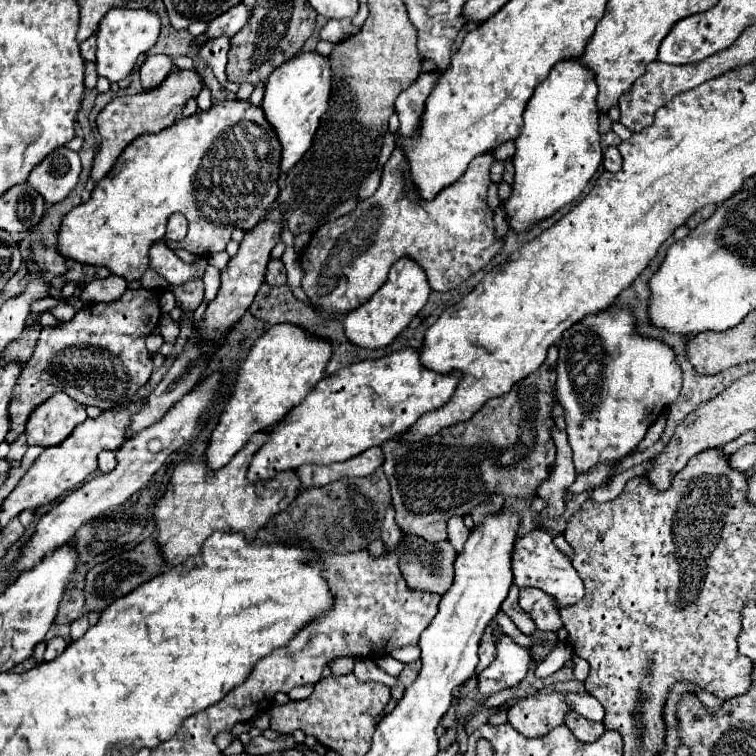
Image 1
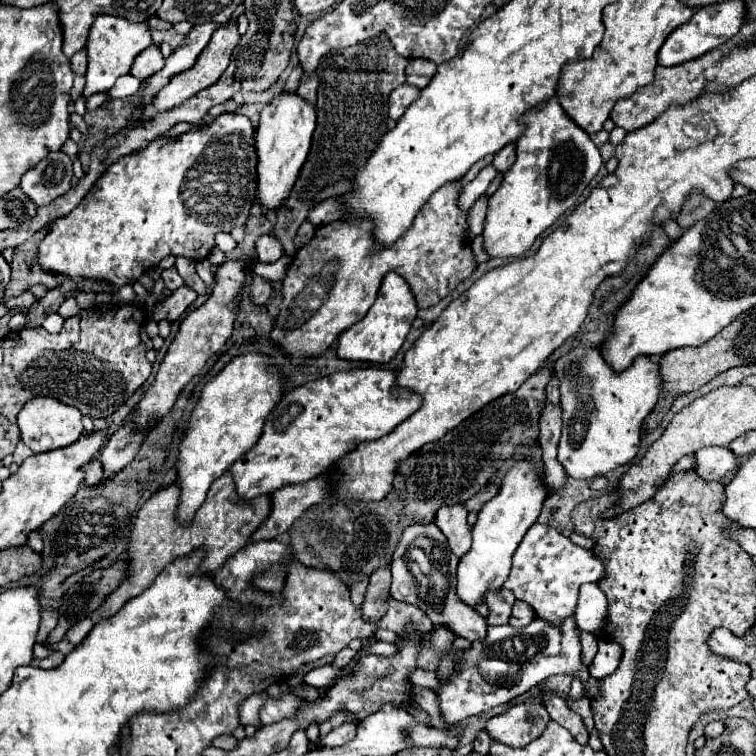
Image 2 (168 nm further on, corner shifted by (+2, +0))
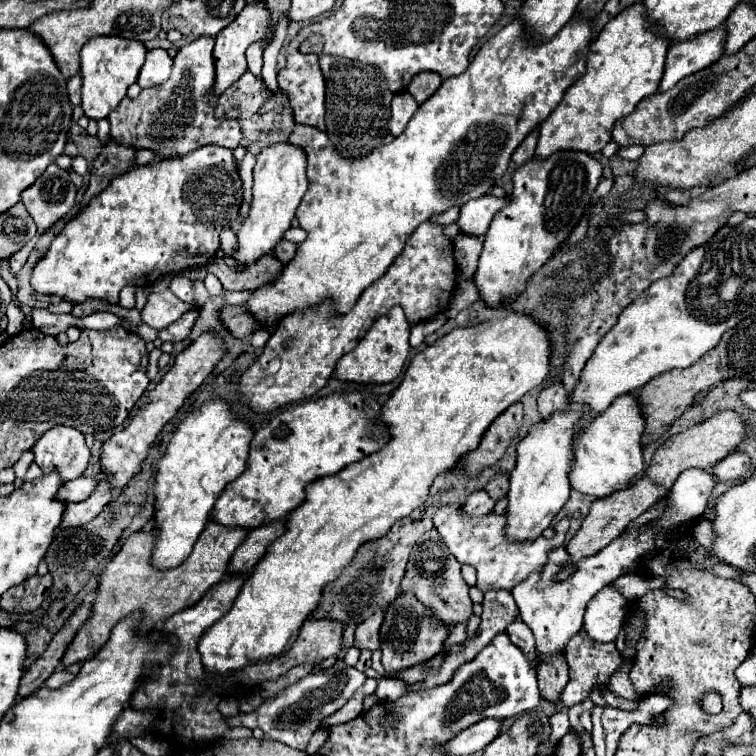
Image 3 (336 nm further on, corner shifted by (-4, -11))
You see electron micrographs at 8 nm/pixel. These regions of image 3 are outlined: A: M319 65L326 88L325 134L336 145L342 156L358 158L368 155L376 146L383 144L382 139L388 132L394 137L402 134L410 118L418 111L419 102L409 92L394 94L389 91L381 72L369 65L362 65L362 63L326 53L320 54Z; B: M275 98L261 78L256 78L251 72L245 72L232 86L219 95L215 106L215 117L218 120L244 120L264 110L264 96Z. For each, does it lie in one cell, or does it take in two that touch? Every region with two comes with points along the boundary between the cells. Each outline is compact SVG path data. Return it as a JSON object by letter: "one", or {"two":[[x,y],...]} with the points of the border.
{"A":{"two":[[395,94],[390,103],[390,116],[387,124],[389,131]]},"B":"one"}

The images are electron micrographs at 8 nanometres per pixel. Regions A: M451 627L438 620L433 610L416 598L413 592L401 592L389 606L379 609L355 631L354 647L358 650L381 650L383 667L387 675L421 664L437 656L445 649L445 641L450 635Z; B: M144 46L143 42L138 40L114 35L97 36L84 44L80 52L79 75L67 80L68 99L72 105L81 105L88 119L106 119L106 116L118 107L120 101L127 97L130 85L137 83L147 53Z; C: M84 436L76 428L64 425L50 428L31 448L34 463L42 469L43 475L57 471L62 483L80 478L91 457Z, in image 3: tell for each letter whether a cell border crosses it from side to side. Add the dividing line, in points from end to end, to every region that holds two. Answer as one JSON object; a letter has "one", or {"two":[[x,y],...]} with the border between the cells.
{"A":{"two":[[385,609],[378,631],[379,648]]},"B":{"two":[[79,74],[80,89],[81,104]]},"C":"one"}

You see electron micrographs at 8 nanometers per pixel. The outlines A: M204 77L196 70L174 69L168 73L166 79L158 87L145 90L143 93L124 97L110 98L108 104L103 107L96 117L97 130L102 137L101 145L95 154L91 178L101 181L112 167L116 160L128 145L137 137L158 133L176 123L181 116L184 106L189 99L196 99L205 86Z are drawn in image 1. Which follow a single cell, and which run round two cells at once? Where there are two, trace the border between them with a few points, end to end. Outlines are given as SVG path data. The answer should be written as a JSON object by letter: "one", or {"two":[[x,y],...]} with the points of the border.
{"A":"one"}

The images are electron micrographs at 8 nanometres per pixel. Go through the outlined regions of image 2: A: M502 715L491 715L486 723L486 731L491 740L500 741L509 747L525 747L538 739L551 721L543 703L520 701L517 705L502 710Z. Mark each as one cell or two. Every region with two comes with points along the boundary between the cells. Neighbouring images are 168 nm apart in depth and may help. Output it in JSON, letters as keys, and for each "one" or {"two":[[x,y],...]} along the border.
{"A":"one"}

